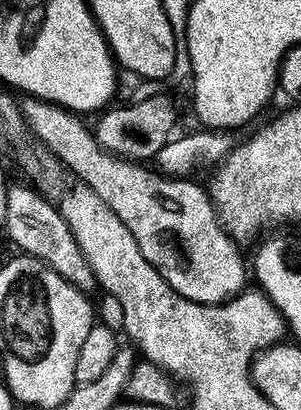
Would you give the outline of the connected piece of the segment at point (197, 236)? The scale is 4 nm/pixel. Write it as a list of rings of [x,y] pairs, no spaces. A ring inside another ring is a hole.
[[[25,95],[19,99],[19,104],[29,133],[33,133],[37,137],[36,140],[51,151],[66,170],[69,169],[77,177],[77,181],[91,188],[94,194],[126,224],[143,258],[179,295],[196,303],[214,304],[226,302],[245,289],[246,266],[240,252],[241,247],[225,231],[207,189],[201,183],[196,184],[196,180],[192,178],[174,178],[154,170],[152,172],[142,167],[145,165],[141,163],[109,154],[97,144],[93,131],[89,127],[86,128],[77,113],[55,102]]]

